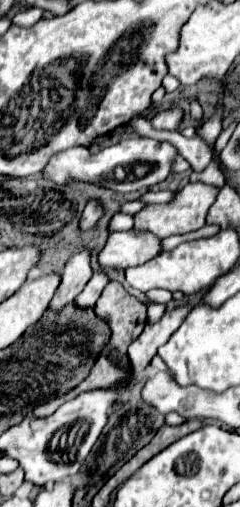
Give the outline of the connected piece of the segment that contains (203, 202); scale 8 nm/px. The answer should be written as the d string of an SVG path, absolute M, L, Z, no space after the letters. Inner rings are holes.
M201 182L187 184L181 192L175 194L173 202L169 202L169 204L149 204L139 214L135 214L135 228L149 230L159 238L199 230L201 226L205 226L205 214L209 210L209 206L215 202L217 194L219 194L219 188L215 188L215 186L207 186L207 184L201 184Z

